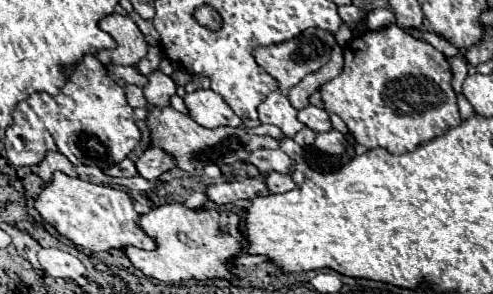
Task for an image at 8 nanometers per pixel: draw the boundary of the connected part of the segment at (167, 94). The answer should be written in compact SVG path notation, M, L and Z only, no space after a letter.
M153 71L149 75L149 83L143 87L143 95L153 107L167 107L169 99L175 95L177 85L171 77L163 75L161 71Z

